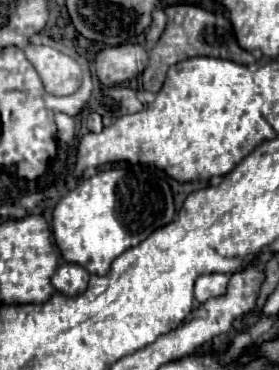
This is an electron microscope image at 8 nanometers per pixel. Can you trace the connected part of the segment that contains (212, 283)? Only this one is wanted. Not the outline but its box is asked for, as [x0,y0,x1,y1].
[194,274,230,302]

